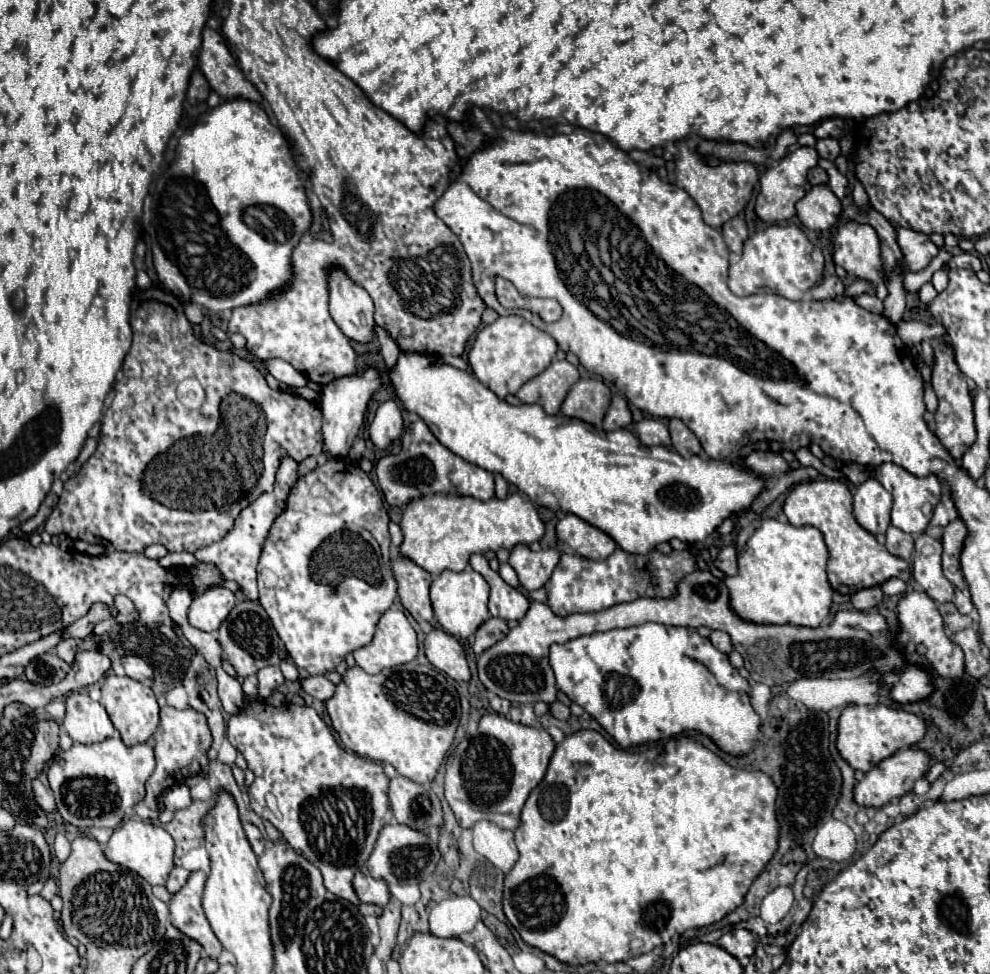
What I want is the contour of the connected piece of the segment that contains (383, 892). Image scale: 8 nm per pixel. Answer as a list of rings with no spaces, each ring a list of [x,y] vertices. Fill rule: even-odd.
[[[366,867],[364,873],[358,869],[358,873],[354,875],[354,891],[358,895],[358,899],[362,903],[374,903],[384,907],[390,901],[390,891],[384,879],[374,879]]]

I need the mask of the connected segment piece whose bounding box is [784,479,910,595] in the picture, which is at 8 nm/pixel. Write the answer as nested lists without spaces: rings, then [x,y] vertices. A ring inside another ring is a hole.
[[[822,479],[800,483],[791,489],[784,501],[784,515],[796,527],[812,525],[822,531],[830,559],[828,559],[828,581],[832,589],[840,595],[854,595],[860,589],[882,585],[892,577],[902,577],[908,581],[910,563],[886,551],[884,545],[876,541],[864,527],[858,525],[852,513],[852,493],[846,483],[836,479]]]

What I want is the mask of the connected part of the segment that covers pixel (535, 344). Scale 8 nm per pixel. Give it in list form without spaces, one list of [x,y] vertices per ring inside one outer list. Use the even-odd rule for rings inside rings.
[[[508,315],[498,317],[494,323],[484,325],[478,331],[468,353],[468,363],[484,387],[488,387],[500,399],[506,399],[506,395],[514,395],[534,375],[540,375],[552,363],[556,351],[558,343],[550,333],[534,327],[520,315]]]

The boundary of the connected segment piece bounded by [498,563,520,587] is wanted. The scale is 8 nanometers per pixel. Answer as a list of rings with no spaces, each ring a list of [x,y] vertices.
[[[501,563],[498,573],[500,573],[500,577],[502,577],[508,585],[514,585],[514,587],[520,585],[520,583],[518,583],[518,577],[516,577],[516,571],[514,571],[508,563]]]

